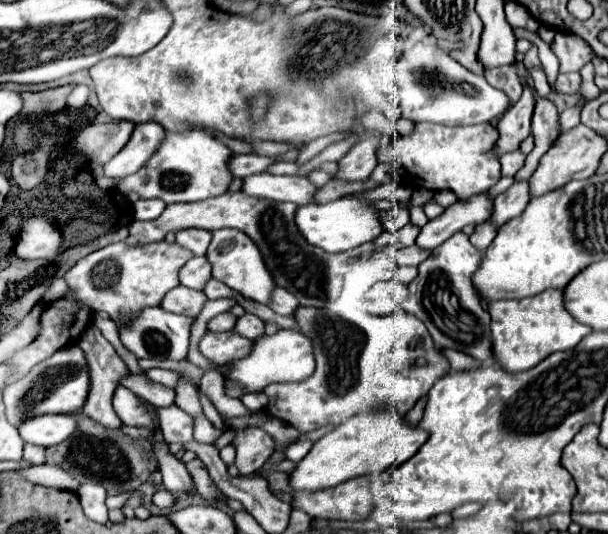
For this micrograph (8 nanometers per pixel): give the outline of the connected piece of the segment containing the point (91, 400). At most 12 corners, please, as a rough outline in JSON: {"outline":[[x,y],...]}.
{"outline":[[88,325],[78,345],[92,369],[84,415],[122,429],[112,397],[130,375],[112,343]]}

